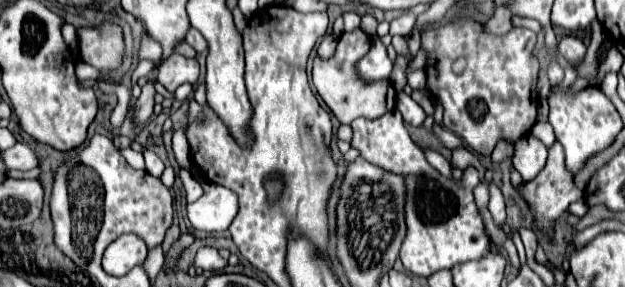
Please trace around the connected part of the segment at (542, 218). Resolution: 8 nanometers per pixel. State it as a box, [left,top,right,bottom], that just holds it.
[522,146,582,234]

